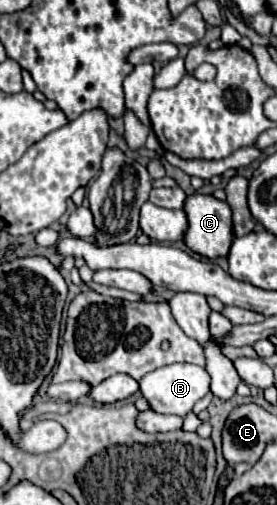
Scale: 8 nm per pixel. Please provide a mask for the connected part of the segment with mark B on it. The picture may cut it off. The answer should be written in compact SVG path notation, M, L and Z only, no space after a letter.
M172 363L160 369L154 369L152 373L146 373L140 381L140 391L142 397L148 401L150 409L156 413L174 413L174 415L188 415L192 407L210 393L210 381L208 381L208 371L204 367L192 365L192 363Z

